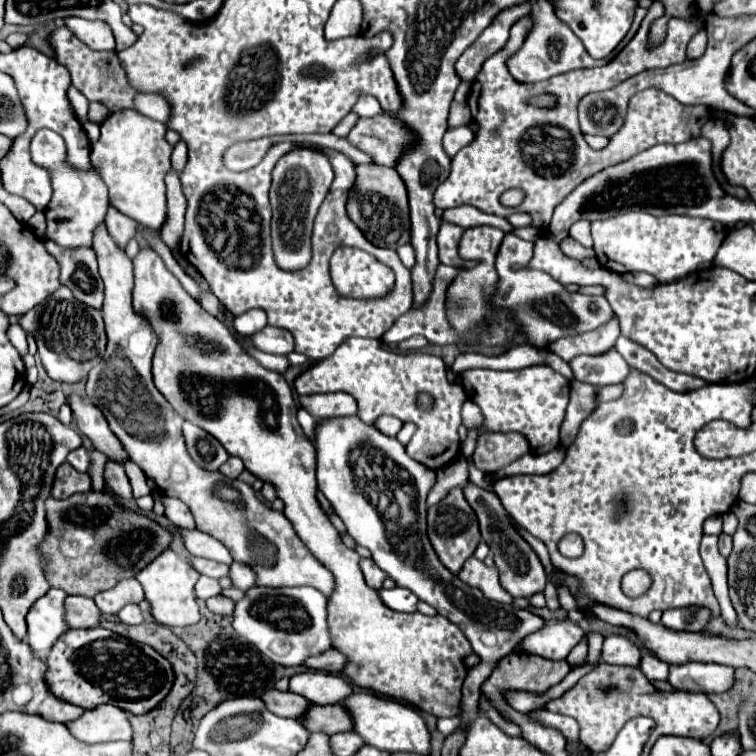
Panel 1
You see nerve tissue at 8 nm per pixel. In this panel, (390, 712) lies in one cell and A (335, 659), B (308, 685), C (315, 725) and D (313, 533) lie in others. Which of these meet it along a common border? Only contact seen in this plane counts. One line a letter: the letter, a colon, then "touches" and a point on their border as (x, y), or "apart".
A: apart
B: touches (344, 696)
C: touches (347, 714)
D: touches (393, 698)

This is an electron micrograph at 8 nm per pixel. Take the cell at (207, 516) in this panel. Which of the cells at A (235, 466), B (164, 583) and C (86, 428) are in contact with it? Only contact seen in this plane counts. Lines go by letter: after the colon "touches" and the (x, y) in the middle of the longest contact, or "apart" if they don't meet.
A: touches (225, 476)
B: apart
C: touches (109, 428)

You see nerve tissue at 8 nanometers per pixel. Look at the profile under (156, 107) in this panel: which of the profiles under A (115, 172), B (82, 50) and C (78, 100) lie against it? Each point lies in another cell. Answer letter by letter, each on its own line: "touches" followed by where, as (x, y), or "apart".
A: touches (150, 117)
B: touches (134, 102)
C: apart

